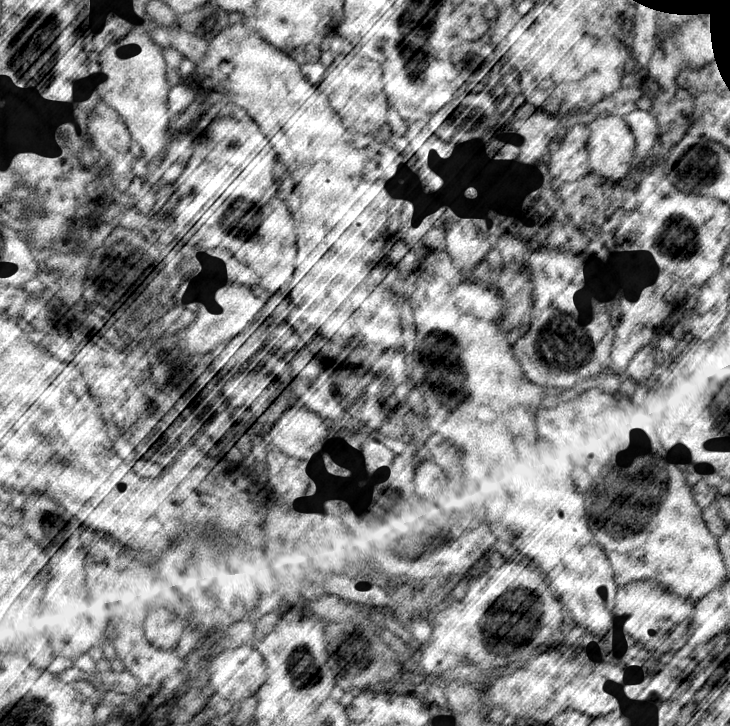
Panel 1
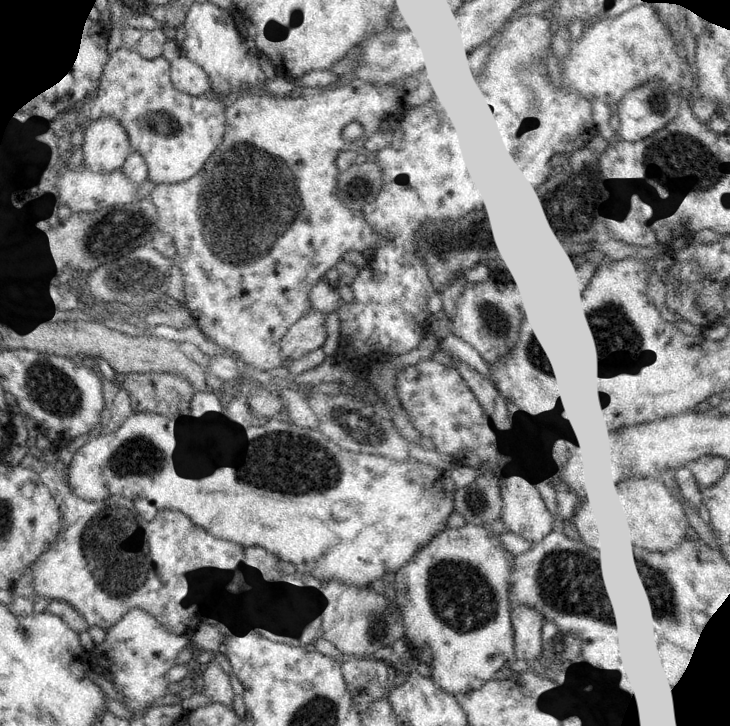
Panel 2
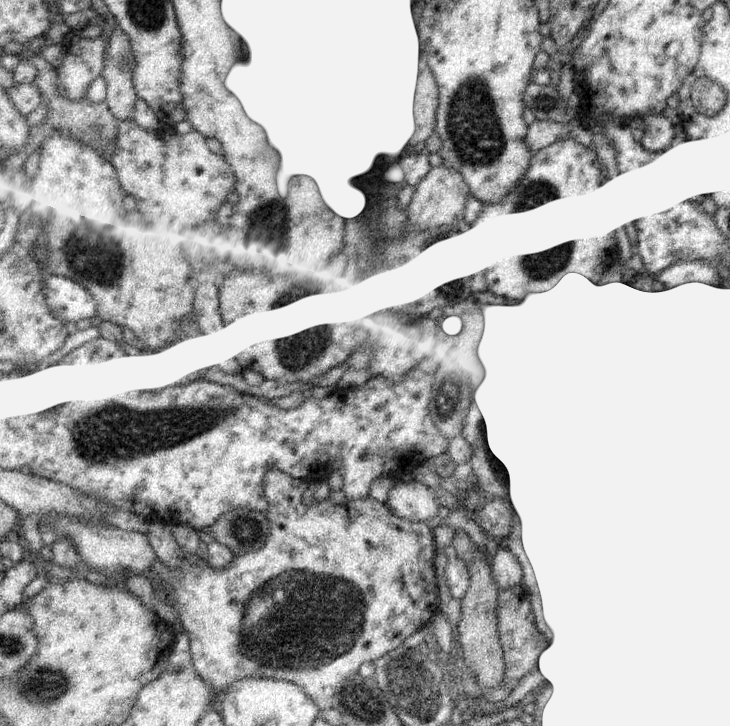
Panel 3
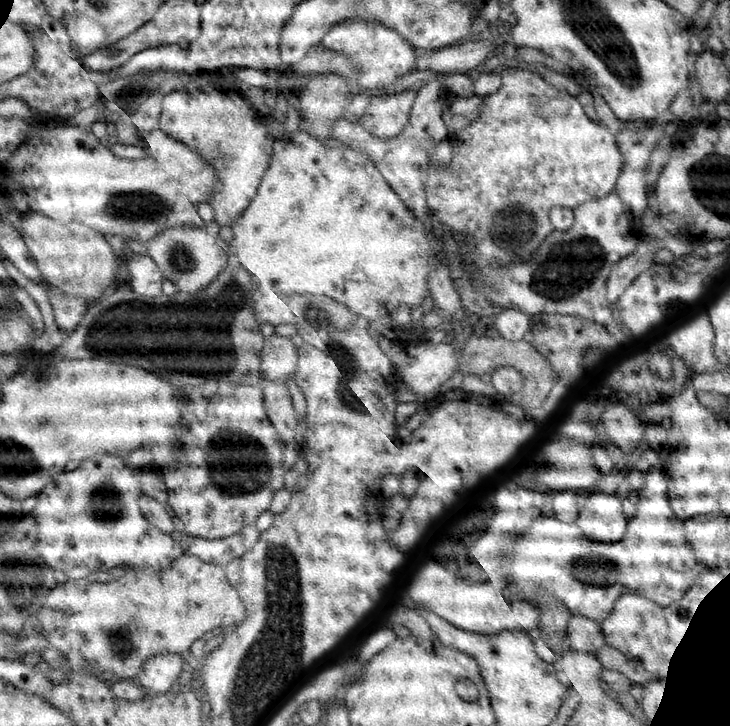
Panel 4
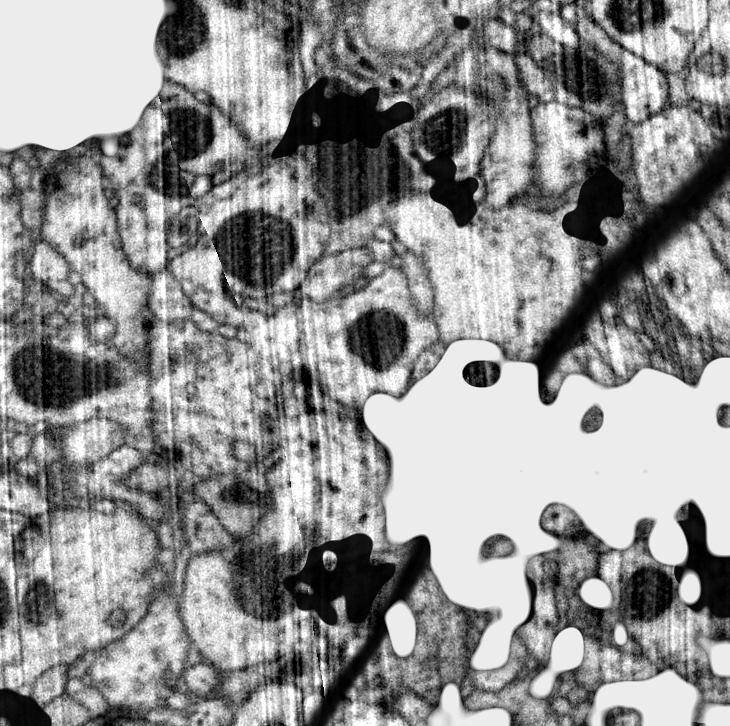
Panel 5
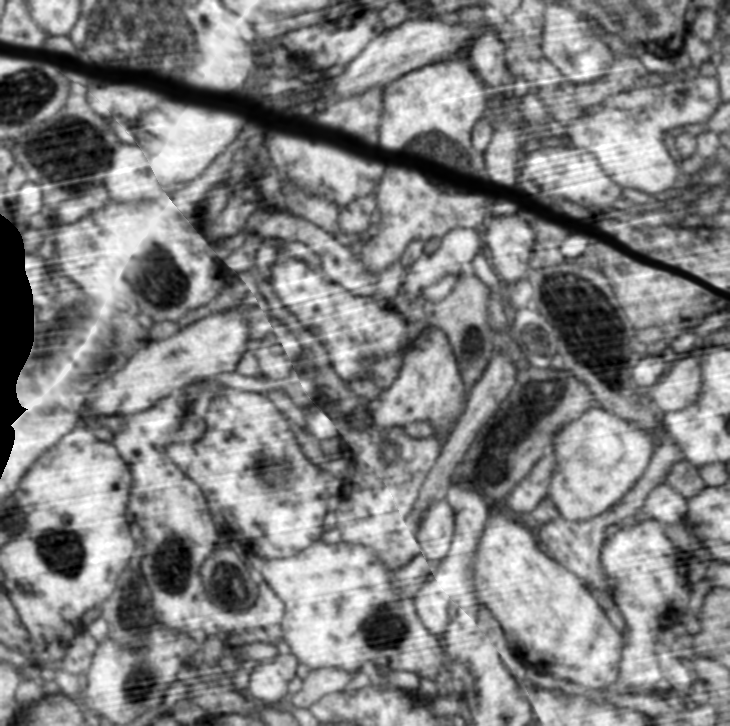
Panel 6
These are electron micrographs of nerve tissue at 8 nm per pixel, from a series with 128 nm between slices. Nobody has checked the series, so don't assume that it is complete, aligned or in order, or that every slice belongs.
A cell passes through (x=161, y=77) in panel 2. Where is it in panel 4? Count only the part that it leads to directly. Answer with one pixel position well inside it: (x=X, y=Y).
(x=656, y=560)

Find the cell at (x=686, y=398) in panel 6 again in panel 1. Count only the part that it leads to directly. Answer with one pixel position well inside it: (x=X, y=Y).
(x=236, y=675)

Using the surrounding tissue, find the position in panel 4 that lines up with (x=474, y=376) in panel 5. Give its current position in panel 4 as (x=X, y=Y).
(x=397, y=293)

